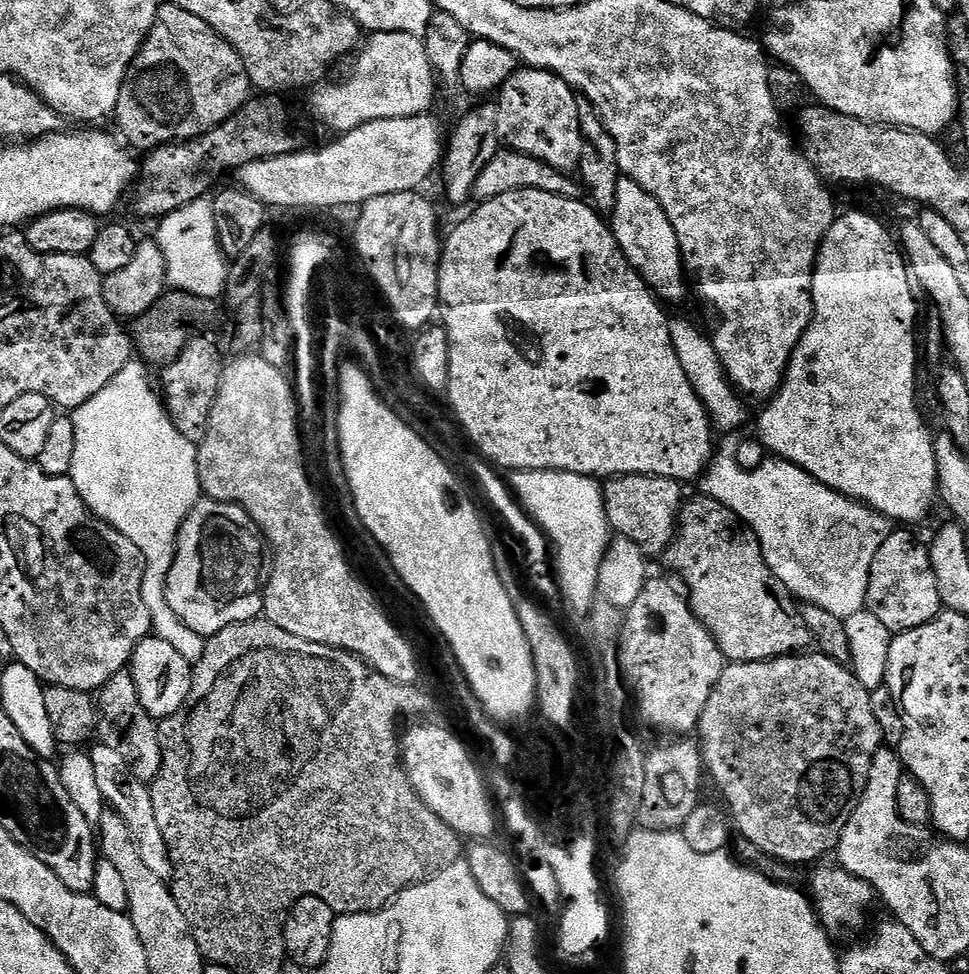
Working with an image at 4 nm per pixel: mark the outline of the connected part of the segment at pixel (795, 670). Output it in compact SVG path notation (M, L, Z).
M820 650L815 651L809 651L807 654L781 654L766 660L737 660L729 663L718 678L716 689L713 690L703 714L698 718L700 724L698 743L704 754L704 766L707 775L716 779L721 794L728 799L726 808L735 831L737 828L758 851L765 852L766 855L773 856L784 864L806 864L810 860L820 860L831 848L833 851L839 845L840 834L848 825L848 820L852 817L852 812L858 806L868 785L872 760L882 748L880 726L871 708L871 691L864 688L862 682L858 682L851 667L844 665L843 668L836 661L839 659L835 655L825 654Z

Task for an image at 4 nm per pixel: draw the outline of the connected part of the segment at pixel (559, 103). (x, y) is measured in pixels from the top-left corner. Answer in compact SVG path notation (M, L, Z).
M521 67L499 89L498 135L511 151L546 162L554 170L572 174L579 169L584 153L577 93L562 78L541 68Z

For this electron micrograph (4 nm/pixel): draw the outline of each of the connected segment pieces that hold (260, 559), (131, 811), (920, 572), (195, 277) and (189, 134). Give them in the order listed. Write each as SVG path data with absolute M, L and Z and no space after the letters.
M201 498L190 510L190 514L180 527L179 534L176 535L176 557L166 582L166 602L170 602L170 610L174 610L176 620L179 623L184 623L190 631L204 636L203 638L211 638L223 628L230 627L232 624L244 624L257 619L264 611L264 602L261 596L262 583L260 584L260 575L264 572L264 548L266 552L266 541L260 534L260 527L250 519L246 510L242 510L237 504L227 504L226 502Z
M104 743L93 745L88 755L94 764L96 780L105 803L113 811L119 813L128 824L140 851L142 862L158 878L162 878L165 882L171 881L173 879L172 861L169 858L169 848L166 846L165 836L162 834L161 827L158 826L157 814L154 813L152 791L149 785L134 776L133 770L124 760L124 756Z
M900 530L904 532L892 532L880 544L876 553L871 553L868 565L868 594L866 597L867 611L882 622L882 626L892 629L893 633L899 634L908 631L909 628L917 628L921 624L933 619L932 607L937 607L938 600L934 595L936 592L936 575L932 569L932 558L930 548L915 536L915 531Z
M204 198L193 200L186 207L169 212L159 224L158 243L166 262L169 285L175 291L188 292L191 296L223 297L230 264L220 246L211 203Z
M164 2L157 7L156 21L152 23L152 29L148 31L140 52L124 78L114 120L120 123L125 136L123 139L133 149L155 150L169 144L194 140L231 121L232 107L246 103L248 92L250 81L240 55L213 28L206 26L202 18L194 18L190 10L182 10L171 2Z

